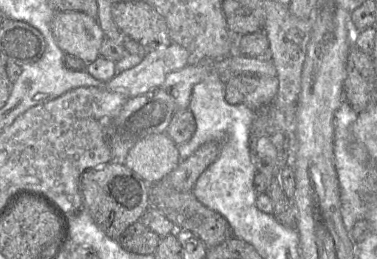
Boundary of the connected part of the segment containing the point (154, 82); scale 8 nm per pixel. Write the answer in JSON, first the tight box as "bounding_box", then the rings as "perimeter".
{"bounding_box":[105,42,191,98],"perimeter":[[[172,42],[164,48],[149,50],[138,65],[129,70],[117,73],[108,81],[105,88],[110,91],[122,93],[128,98],[142,95],[155,88],[160,88],[168,74],[184,68],[191,61],[190,53],[181,45]]]}

